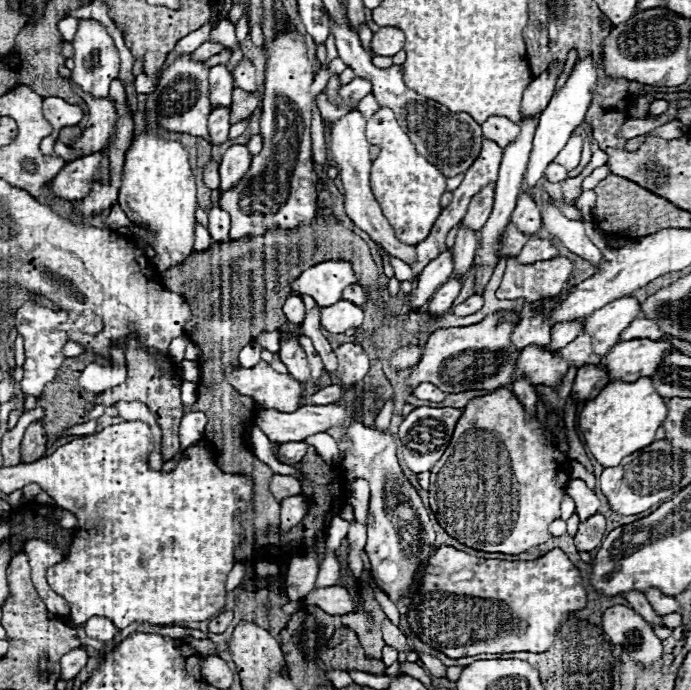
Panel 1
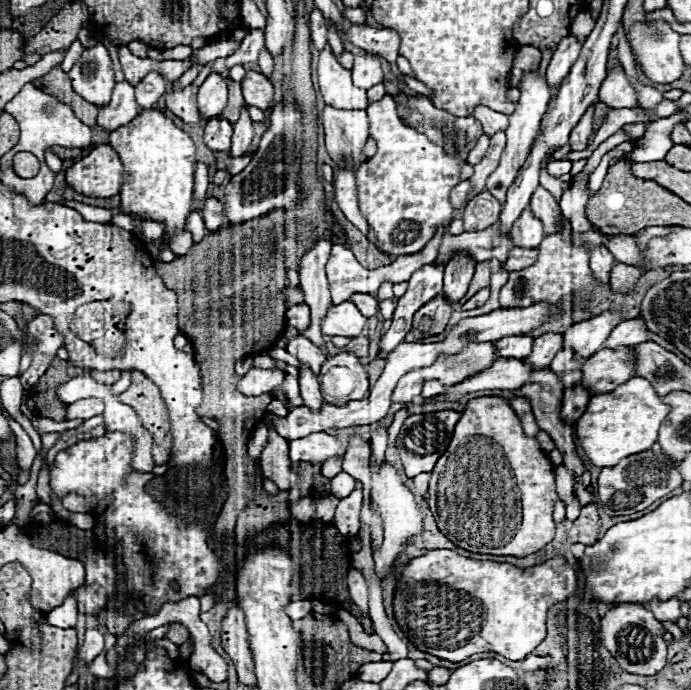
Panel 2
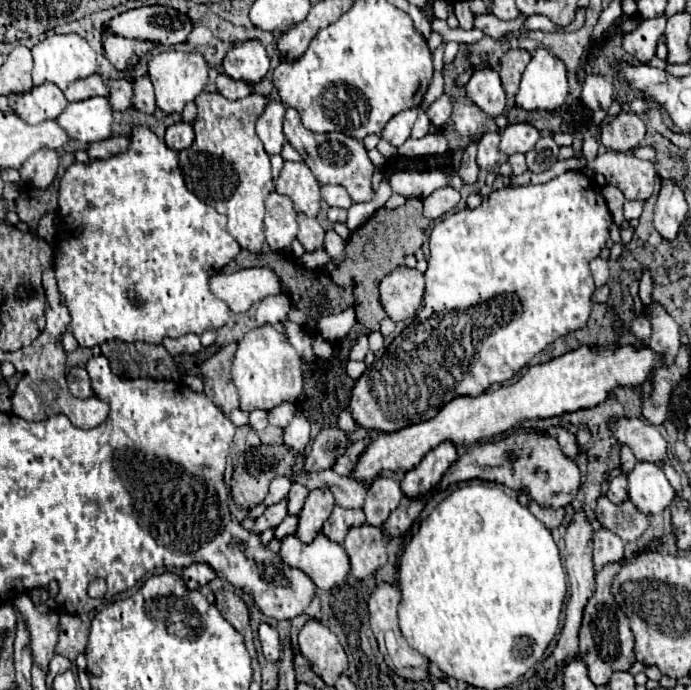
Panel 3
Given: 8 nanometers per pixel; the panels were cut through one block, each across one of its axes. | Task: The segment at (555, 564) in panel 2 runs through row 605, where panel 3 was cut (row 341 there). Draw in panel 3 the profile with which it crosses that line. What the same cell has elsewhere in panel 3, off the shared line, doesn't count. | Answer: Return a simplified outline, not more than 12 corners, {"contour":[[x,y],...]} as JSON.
{"contour":[[592,178],[440,218],[418,324],[350,396],[398,432],[586,326]]}

